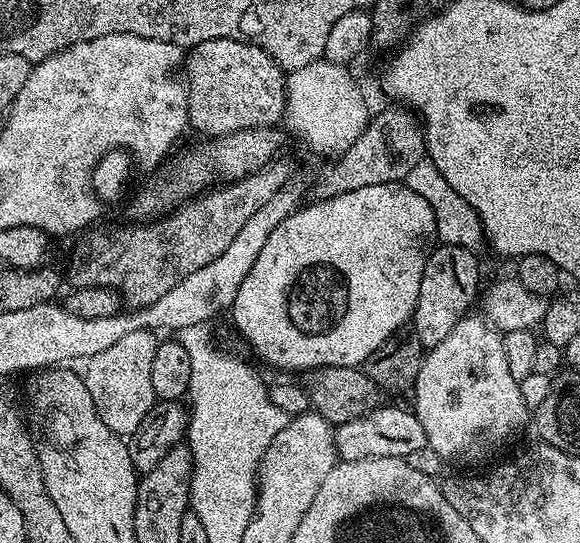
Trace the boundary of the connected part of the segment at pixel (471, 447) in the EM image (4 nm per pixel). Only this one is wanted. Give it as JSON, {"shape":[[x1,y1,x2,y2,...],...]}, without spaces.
{"shape":[[466,315,444,341,428,348,412,390,411,407,423,425,425,442,449,465,491,458,531,415,521,396,520,382,507,369,502,332,477,315]]}

